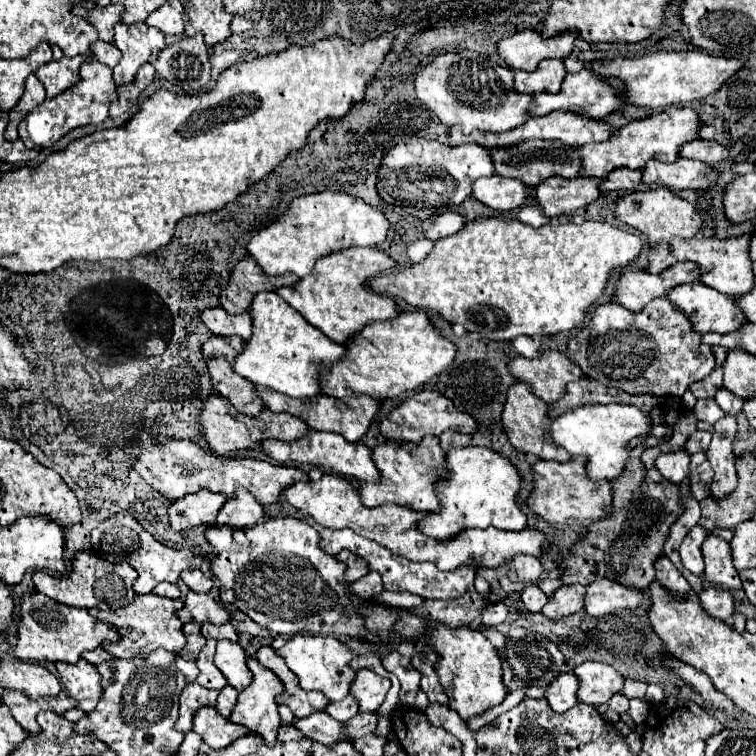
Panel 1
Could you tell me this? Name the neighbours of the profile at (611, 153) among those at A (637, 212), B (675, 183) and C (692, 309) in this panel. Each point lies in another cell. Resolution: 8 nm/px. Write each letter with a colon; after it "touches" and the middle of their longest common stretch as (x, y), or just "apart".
A: apart
B: touches (659, 160)
C: apart

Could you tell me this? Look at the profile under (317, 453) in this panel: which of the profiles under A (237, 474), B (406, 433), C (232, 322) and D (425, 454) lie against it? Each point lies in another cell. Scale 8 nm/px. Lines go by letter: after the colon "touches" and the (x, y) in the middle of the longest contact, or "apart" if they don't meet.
A: touches (287, 464)
B: apart
C: apart
D: touches (377, 470)

